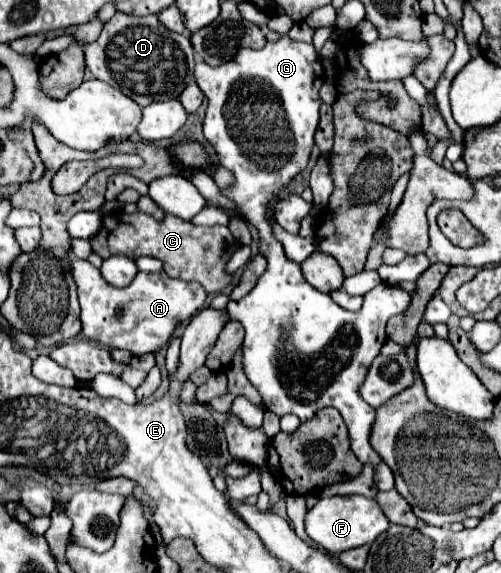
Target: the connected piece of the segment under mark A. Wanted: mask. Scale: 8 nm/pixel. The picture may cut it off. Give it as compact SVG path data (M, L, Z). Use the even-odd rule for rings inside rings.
M72 259L72 275L78 285L78 299L82 307L82 331L86 333L84 337L102 343L104 347L132 351L134 355L156 353L162 345L170 341L174 329L182 321L190 319L198 309L202 309L208 297L200 283L170 279L164 271L139 271L134 281L124 289L110 287L102 279L100 271L84 259ZM118 309L122 311L122 317L116 317Z

